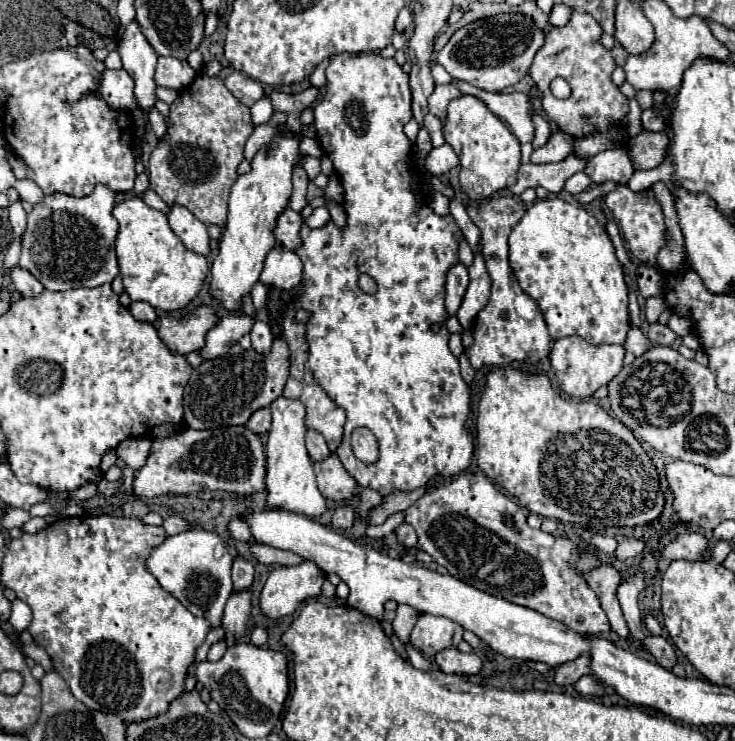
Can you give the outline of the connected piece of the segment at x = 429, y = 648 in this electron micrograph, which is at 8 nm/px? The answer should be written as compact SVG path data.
M420 614L418 622L410 634L410 642L416 650L426 656L436 656L446 648L456 648L462 642L462 626L432 614Z

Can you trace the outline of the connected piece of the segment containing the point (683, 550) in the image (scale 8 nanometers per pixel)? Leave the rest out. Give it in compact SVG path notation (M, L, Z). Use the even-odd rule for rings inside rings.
M696 532L680 534L668 546L664 546L664 554L658 560L658 568L660 568L660 572L664 572L672 560L680 560L680 558L698 560L698 558L702 558L704 548L706 548L706 538L702 534L696 534Z

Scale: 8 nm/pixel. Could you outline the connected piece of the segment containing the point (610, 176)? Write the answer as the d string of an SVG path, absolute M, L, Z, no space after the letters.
M610 148L596 154L586 164L586 174L590 174L590 178L596 184L604 184L604 182L628 184L628 180L634 174L634 166L624 148Z

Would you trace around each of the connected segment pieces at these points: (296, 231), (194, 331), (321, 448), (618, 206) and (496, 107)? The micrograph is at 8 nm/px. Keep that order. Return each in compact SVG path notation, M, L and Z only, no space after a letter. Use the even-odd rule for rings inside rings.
M286 210L286 214L282 214L282 218L278 218L278 226L276 226L276 240L286 248L286 250L298 250L302 246L302 238L300 238L300 228L302 228L304 220L298 212L294 210Z
M198 306L192 312L174 318L162 316L154 322L160 338L168 344L170 350L178 354L190 354L202 350L206 344L206 334L218 324L218 314L212 306Z
M308 430L308 434L306 434L306 448L308 448L308 454L310 454L312 462L324 462L332 454L328 450L326 440L316 430Z
M618 186L616 190L608 192L604 198L606 206L610 208L610 212L618 218L620 228L624 232L624 238L628 242L630 254L636 256L640 262L650 264L656 268L656 254L660 250L660 246L664 244L664 214L660 204L656 202L652 190L646 192L632 192L628 186Z
M458 82L458 88L464 94L474 94L482 98L488 108L508 122L510 130L516 134L520 142L530 142L534 138L534 124L532 124L532 104L524 92L486 92L478 90L466 82Z

